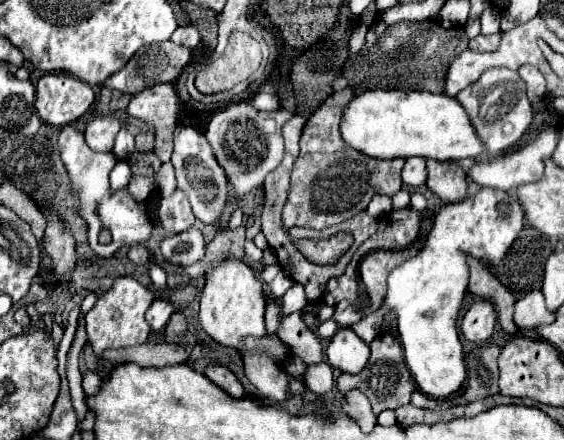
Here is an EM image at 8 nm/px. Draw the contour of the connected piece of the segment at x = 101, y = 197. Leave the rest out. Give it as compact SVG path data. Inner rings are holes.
M65 126L61 130L59 150L61 150L61 160L65 162L65 168L71 176L71 182L73 182L73 196L79 198L81 214L89 224L89 232L87 232L89 234L89 246L95 250L95 254L99 254L101 258L109 258L123 244L133 246L133 244L145 244L147 240L151 240L153 220L149 218L147 210L141 208L137 204L137 200L127 190L119 190L115 194L109 192L109 174L111 174L113 166L117 164L117 158L111 152L109 154L91 152L91 148L87 148L83 132L75 130L73 126ZM103 228L109 228L109 232L111 232L109 244L99 242L99 232Z

